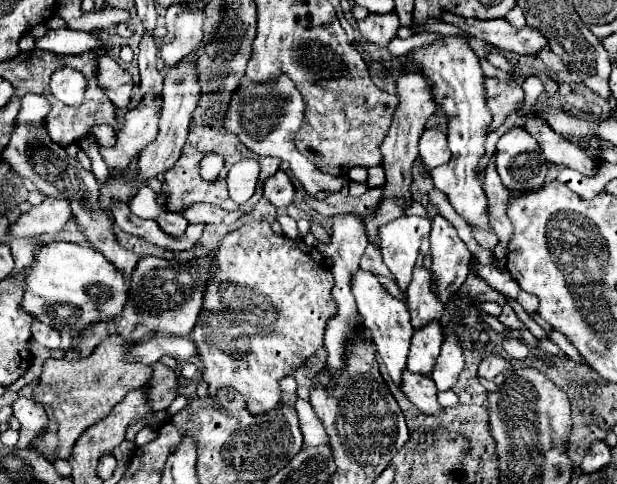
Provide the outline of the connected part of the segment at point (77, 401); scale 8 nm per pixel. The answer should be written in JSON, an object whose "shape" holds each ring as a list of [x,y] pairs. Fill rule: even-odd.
{"shape":[[[110,333],[104,343],[100,343],[88,359],[66,361],[66,359],[46,359],[42,365],[42,375],[34,385],[32,397],[40,403],[48,415],[48,425],[44,433],[36,435],[30,443],[48,461],[68,459],[76,439],[96,421],[104,419],[116,403],[120,403],[126,393],[140,389],[150,381],[152,369],[148,365],[126,363],[128,349],[132,345],[124,343],[122,337]]]}

